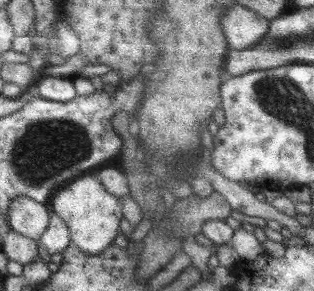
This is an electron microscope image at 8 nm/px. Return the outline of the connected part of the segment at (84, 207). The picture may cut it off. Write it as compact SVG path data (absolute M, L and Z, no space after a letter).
M95 170L85 172L51 195L49 209L65 222L70 233L70 241L77 249L97 255L101 253L119 233L119 221L123 218L118 198L109 195L97 179Z

